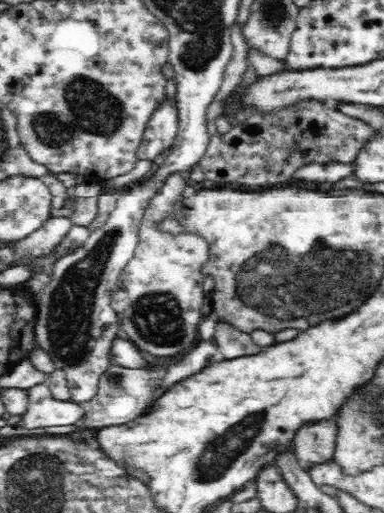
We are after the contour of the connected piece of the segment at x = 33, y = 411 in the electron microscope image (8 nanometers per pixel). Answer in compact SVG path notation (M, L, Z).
M45 383L33 386L28 391L29 405L21 415L20 427L34 429L74 425L85 414L84 404L55 400Z

